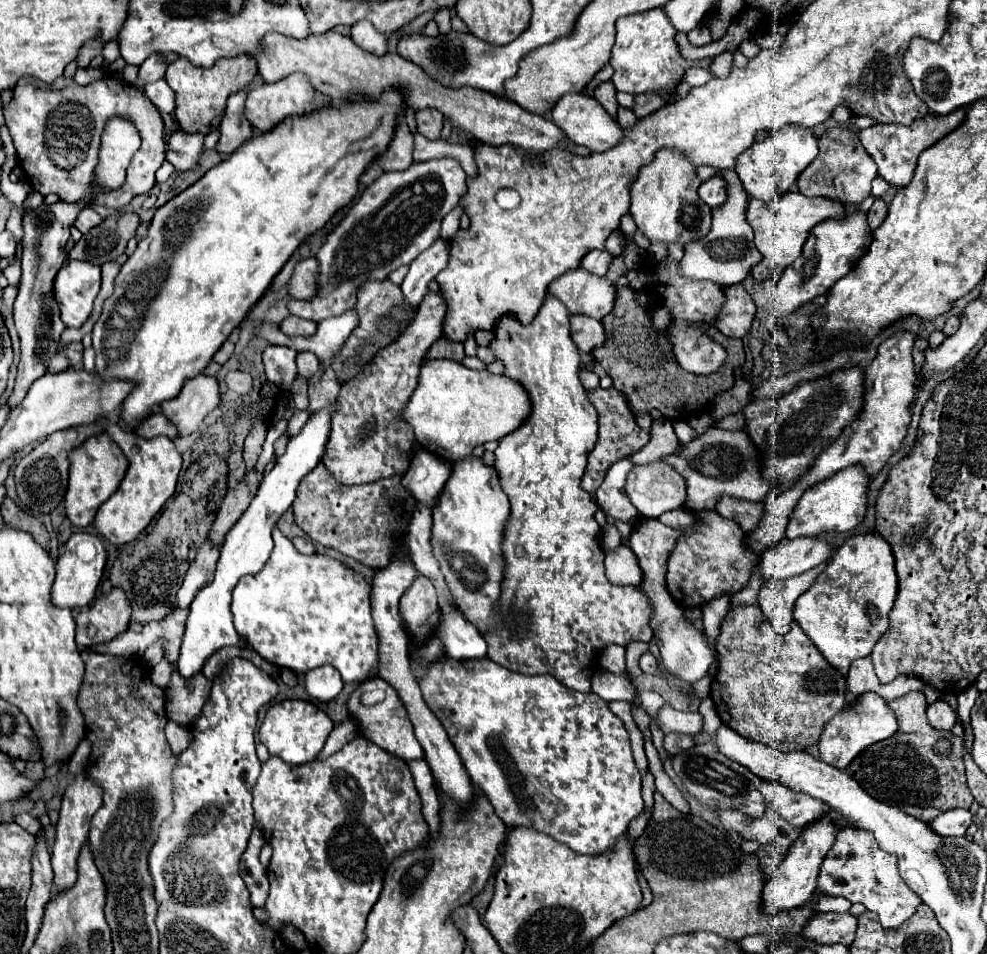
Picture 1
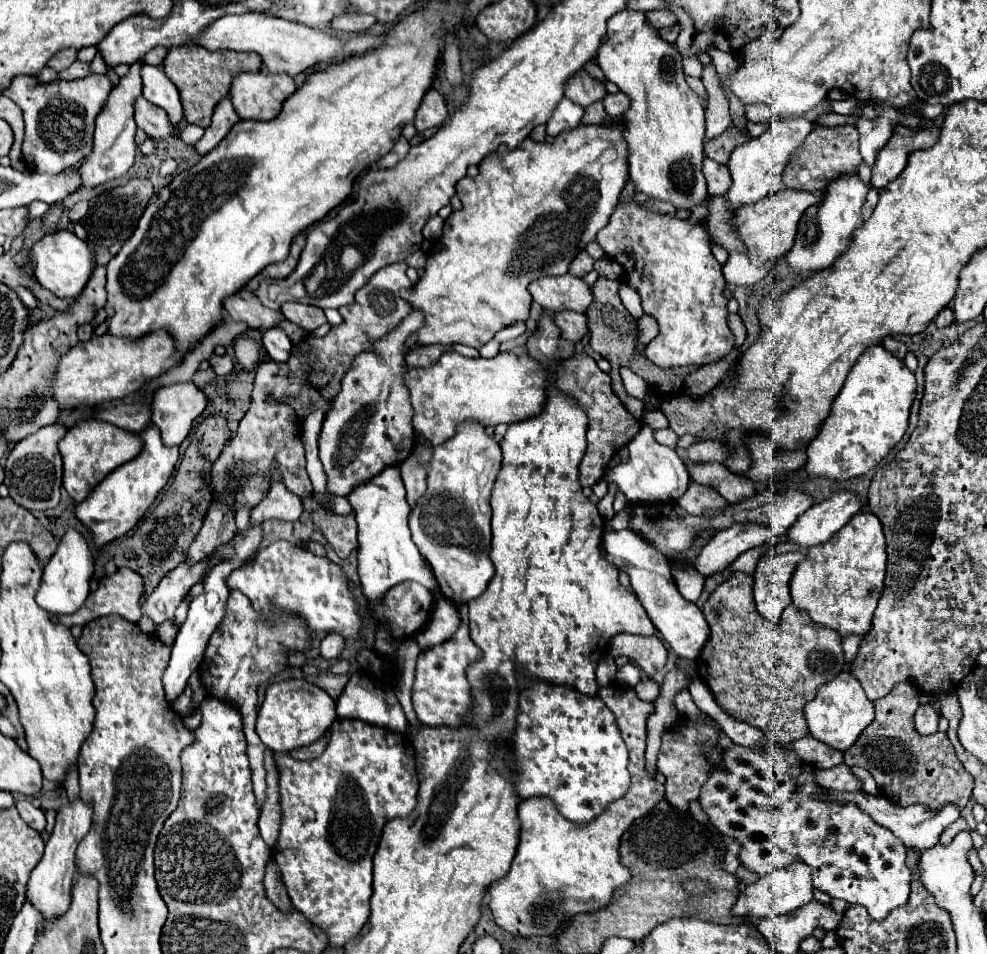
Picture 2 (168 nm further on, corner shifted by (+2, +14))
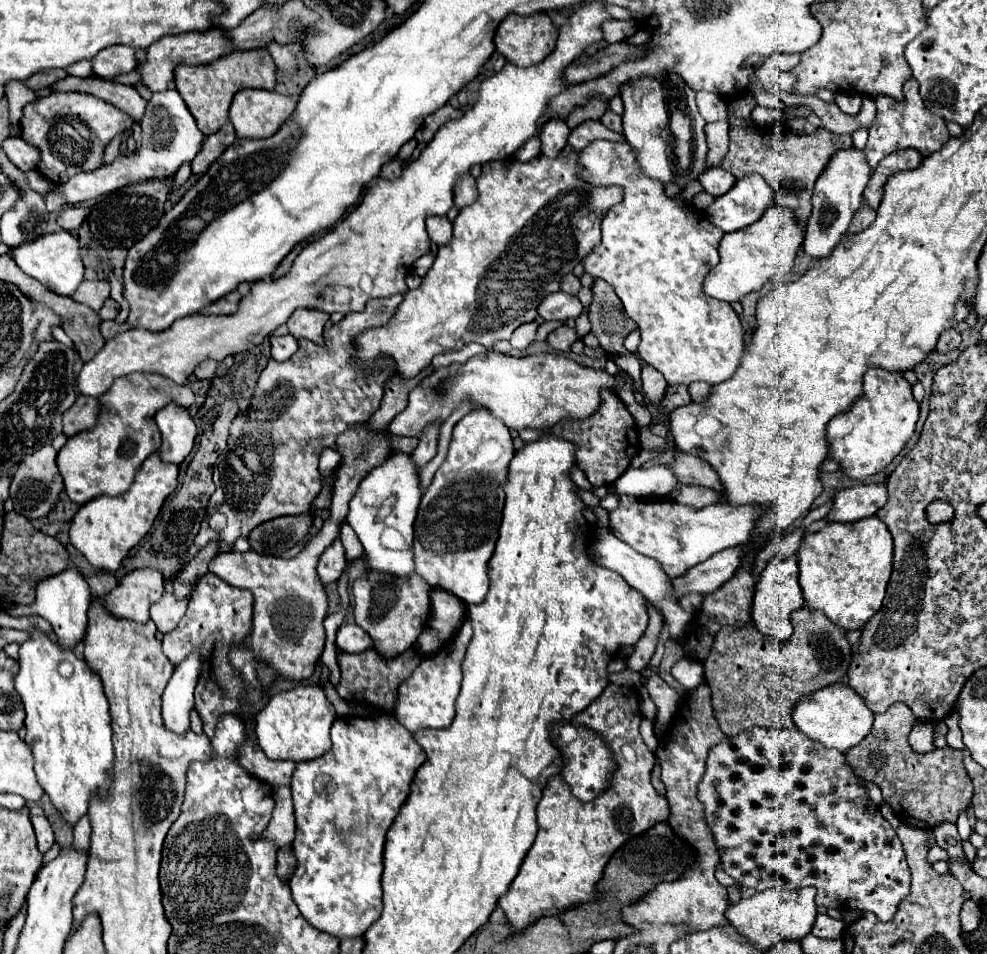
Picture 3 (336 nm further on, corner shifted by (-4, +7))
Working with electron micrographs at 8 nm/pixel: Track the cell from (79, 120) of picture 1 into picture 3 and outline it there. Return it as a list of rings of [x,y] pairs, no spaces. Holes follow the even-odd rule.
[[[53,92],[49,96],[39,98],[25,106],[23,118],[21,118],[21,138],[41,150],[41,162],[39,162],[37,170],[41,170],[43,176],[53,178],[53,180],[49,180],[51,184],[63,184],[63,180],[75,176],[75,172],[91,172],[93,168],[101,168],[105,146],[117,134],[129,130],[131,124],[133,124],[131,116],[127,116],[127,112],[115,108],[113,104],[109,104],[105,100],[99,100],[97,96],[79,94],[79,92]]]

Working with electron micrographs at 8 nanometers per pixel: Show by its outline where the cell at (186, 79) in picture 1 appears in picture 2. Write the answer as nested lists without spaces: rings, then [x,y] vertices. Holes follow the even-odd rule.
[[[201,45],[171,47],[163,61],[165,75],[179,89],[185,121],[201,125],[201,127],[209,127],[211,113],[213,113],[217,101],[229,93],[233,77],[241,71],[255,73],[259,69],[261,69],[261,57],[257,53],[239,53],[239,51],[229,51],[229,49],[209,51]]]

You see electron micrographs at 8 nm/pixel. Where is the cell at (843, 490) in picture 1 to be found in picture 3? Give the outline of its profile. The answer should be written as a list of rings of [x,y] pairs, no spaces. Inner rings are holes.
[[[619,496],[619,506],[609,512],[609,528],[639,554],[657,560],[669,578],[677,578],[725,548],[747,544],[759,514],[759,506],[733,508],[719,502],[707,508],[687,508],[675,500],[635,500],[633,496]]]

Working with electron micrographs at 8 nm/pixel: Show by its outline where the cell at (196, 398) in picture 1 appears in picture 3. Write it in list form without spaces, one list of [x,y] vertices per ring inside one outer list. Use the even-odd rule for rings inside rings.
[[[169,404],[155,414],[155,422],[159,426],[161,440],[163,440],[159,448],[161,460],[171,464],[181,464],[193,450],[193,442],[197,434],[189,410]]]

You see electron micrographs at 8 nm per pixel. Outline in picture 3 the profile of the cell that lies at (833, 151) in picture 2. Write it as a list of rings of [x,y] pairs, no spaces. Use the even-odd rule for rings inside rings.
[[[735,126],[729,130],[729,152],[723,158],[721,168],[731,172],[737,178],[743,178],[747,174],[759,174],[767,180],[771,190],[775,192],[775,204],[781,208],[789,208],[795,212],[797,222],[805,224],[805,220],[811,214],[811,194],[815,180],[825,170],[827,160],[841,150],[851,148],[853,140],[849,134],[833,134],[825,128],[817,128],[813,134],[793,134],[789,132],[785,140],[757,130],[755,126]]]

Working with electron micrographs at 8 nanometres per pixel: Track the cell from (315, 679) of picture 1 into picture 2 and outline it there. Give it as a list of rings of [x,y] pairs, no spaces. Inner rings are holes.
[[[327,635],[327,637],[321,641],[321,645],[319,645],[319,655],[321,655],[321,659],[325,659],[325,661],[335,661],[335,659],[341,655],[343,647],[345,647],[343,637],[339,637],[339,635]]]

